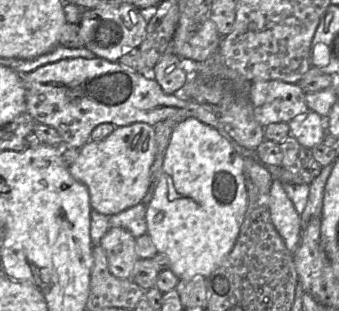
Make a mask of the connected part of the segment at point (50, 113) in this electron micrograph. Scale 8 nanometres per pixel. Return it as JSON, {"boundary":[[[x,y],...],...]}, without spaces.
{"boundary":[[[99,57],[63,59],[20,74],[20,78],[25,91],[26,112],[36,122],[54,128],[67,148],[81,148],[89,141],[93,129],[102,123],[119,127],[143,122],[154,126],[164,120],[180,122],[196,118],[213,128],[219,125],[210,105],[166,94],[154,78],[146,78],[117,61]]]}

